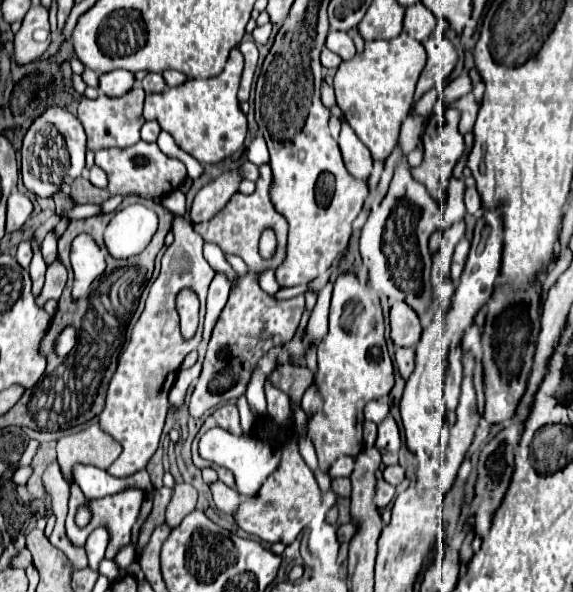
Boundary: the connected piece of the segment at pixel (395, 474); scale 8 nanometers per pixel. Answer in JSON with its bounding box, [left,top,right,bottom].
[383,464,406,486]

